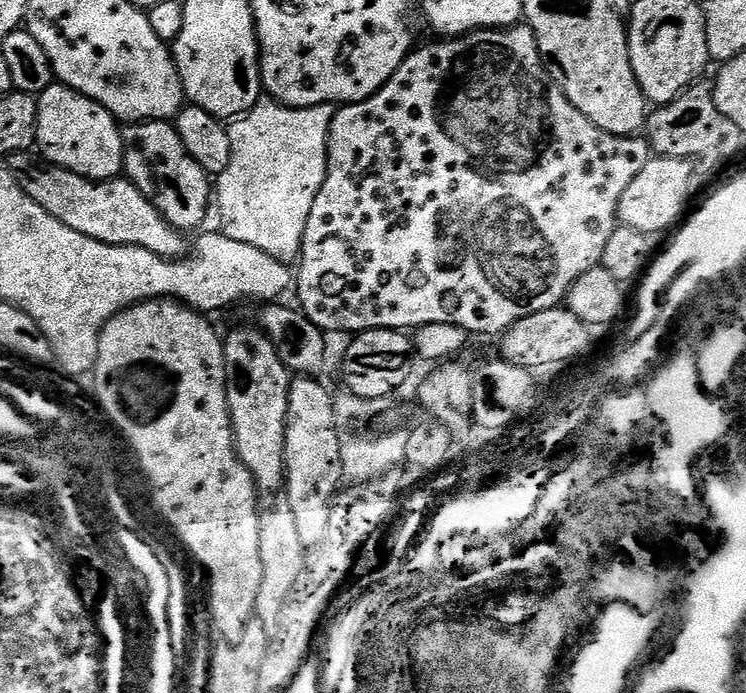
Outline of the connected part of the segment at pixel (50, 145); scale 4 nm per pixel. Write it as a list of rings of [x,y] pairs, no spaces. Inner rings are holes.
[[[53,82],[40,93],[36,144],[44,159],[87,180],[114,180],[124,171],[124,138],[116,117],[66,84]]]

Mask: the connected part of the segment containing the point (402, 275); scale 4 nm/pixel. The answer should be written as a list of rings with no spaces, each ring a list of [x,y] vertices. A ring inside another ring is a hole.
[[[521,22],[510,28],[486,28],[479,32],[468,32],[465,36],[440,38],[437,44],[428,44],[425,48],[417,47],[408,53],[408,57],[402,62],[402,66],[392,75],[387,82],[380,87],[370,98],[360,100],[356,104],[343,105],[333,115],[332,131],[328,133],[328,173],[324,179],[322,190],[314,198],[314,206],[310,206],[310,218],[306,218],[306,230],[302,238],[302,246],[298,257],[298,264],[294,272],[294,292],[300,295],[299,311],[314,322],[326,334],[332,332],[352,332],[359,334],[369,332],[375,328],[395,328],[397,330],[417,330],[430,326],[431,323],[452,323],[454,326],[464,327],[470,334],[481,332],[484,336],[496,336],[513,328],[522,318],[530,318],[530,314],[538,314],[542,310],[550,310],[565,303],[572,284],[578,282],[591,268],[597,267],[604,259],[604,251],[608,249],[608,243],[618,227],[618,213],[620,211],[620,199],[626,194],[626,190],[642,174],[646,162],[650,159],[650,145],[647,139],[639,135],[615,136],[600,129],[594,122],[588,120],[586,114],[582,114],[566,98],[566,94],[552,81],[552,76],[544,67],[544,60],[538,50],[538,42],[534,30],[527,23]]]

